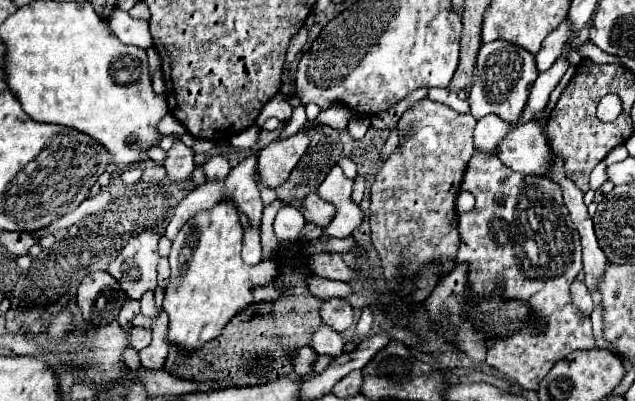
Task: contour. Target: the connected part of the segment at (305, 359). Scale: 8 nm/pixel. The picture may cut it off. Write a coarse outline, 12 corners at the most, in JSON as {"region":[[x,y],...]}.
{"region":[[308,345],[296,347],[294,363],[296,375],[312,373],[316,353]]}

